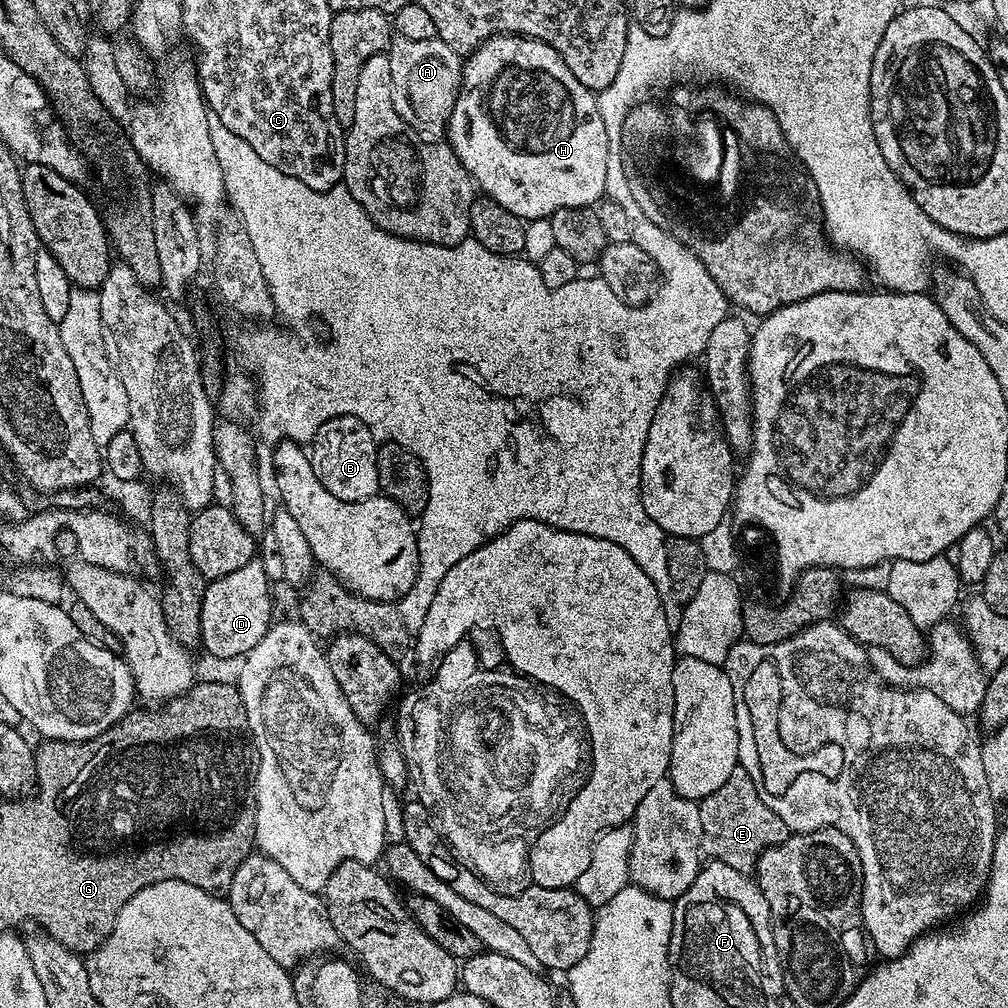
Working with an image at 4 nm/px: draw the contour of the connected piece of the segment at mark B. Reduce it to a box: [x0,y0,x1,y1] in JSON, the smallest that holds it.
[310,416,380,502]

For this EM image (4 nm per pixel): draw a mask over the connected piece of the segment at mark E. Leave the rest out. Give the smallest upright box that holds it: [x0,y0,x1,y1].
[699,767,790,874]

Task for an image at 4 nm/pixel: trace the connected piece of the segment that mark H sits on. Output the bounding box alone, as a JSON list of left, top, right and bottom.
[446,34,608,222]

